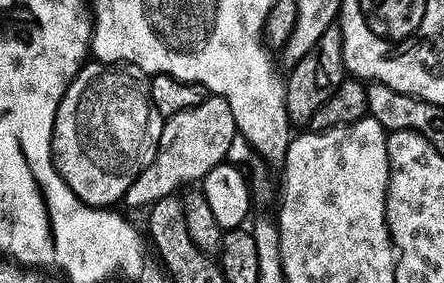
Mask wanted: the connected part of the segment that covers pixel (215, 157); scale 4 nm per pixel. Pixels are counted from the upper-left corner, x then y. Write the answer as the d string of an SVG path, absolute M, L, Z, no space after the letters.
M206 97L203 104L171 116L165 123L157 159L127 191L123 199L124 205L129 205L133 210L144 211L165 198L174 197L183 186L193 188L204 183L212 170L226 165L228 158L225 157L232 152L233 141L238 141L238 138L237 121L224 98Z

